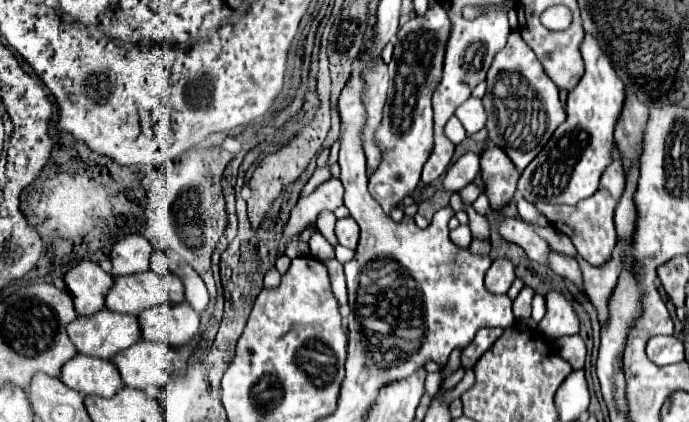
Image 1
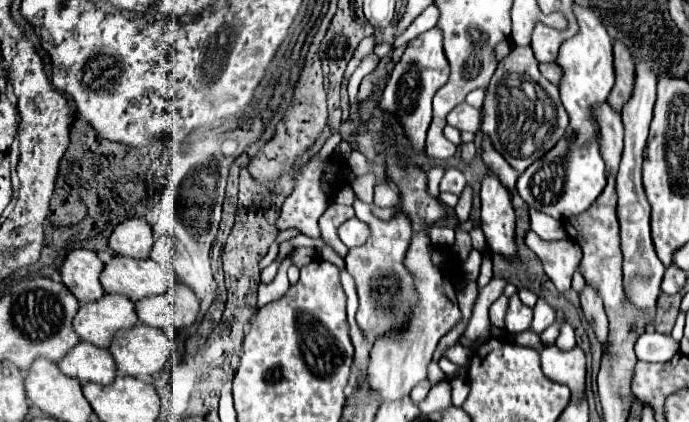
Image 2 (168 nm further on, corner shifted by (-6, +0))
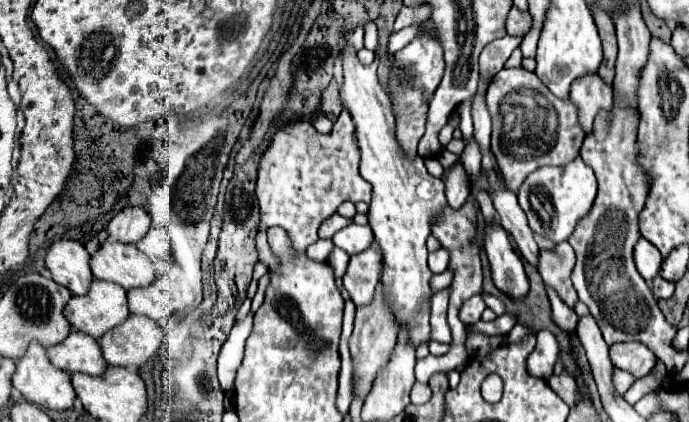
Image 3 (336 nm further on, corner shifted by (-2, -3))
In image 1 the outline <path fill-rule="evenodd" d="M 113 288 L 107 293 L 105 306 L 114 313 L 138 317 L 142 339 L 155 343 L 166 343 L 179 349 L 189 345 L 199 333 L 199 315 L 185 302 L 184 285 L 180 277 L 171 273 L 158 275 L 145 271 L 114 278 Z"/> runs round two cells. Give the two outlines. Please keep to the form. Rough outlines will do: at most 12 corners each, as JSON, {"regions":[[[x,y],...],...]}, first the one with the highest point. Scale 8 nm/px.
{"regions":[[[145,271],[114,278],[114,313],[138,317],[185,301],[181,278]],[[187,302],[138,316],[142,339],[179,349],[199,333]]]}

